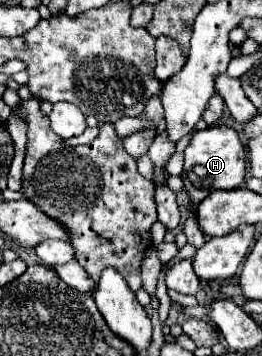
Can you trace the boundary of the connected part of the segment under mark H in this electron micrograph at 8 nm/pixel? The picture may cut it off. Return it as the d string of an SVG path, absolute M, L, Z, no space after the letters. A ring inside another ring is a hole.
M211 126L199 130L185 148L185 166L181 178L195 204L199 204L215 190L237 188L245 180L245 150L237 132L229 126Z

